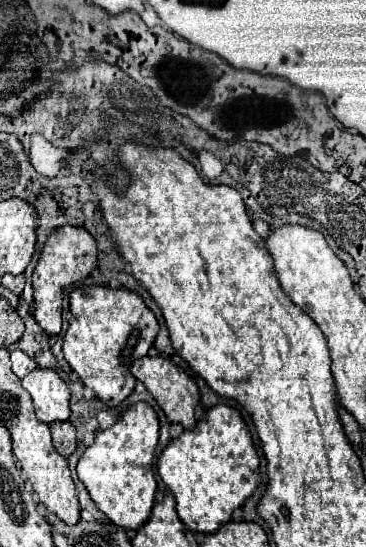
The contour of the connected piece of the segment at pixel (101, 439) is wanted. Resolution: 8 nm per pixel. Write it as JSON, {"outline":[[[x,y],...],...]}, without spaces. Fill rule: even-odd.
{"outline":[[[135,403],[129,407],[119,421],[95,435],[95,443],[85,449],[77,463],[77,475],[87,487],[93,503],[103,511],[117,527],[133,529],[145,525],[157,491],[153,473],[153,457],[159,441],[159,419],[151,405]]]}

